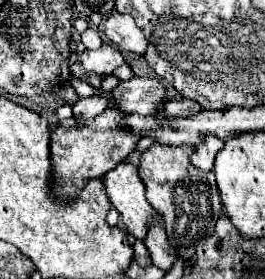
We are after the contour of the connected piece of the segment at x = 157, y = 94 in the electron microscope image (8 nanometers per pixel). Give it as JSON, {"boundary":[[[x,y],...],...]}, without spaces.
{"boundary":[[[134,76],[128,82],[120,82],[114,90],[114,104],[126,114],[156,114],[158,106],[168,100],[168,92],[164,84],[156,78],[140,78]]]}

